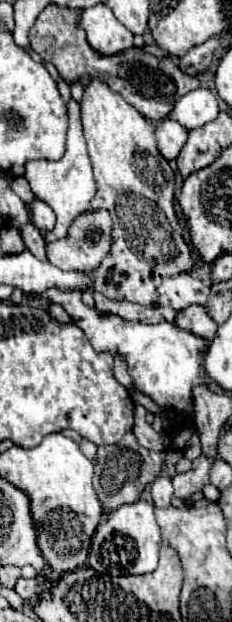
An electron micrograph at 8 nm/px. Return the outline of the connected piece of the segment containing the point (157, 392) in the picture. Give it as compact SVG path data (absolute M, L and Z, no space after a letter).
M46 291L44 295L40 295L40 297L44 297L44 299L48 299L50 303L60 303L64 309L66 309L66 313L72 317L72 323L76 325L76 327L80 327L82 331L84 331L84 335L88 337L88 341L90 341L90 345L98 351L98 353L102 353L102 351L108 351L108 353L112 353L112 355L120 355L120 357L124 357L124 361L126 361L126 365L128 365L128 373L132 375L132 379L134 379L134 387L142 393L142 395L148 395L148 397L152 397L160 407L168 407L168 409L176 409L176 411L180 411L182 415L188 415L188 417L192 417L194 413L192 413L192 395L190 395L190 389L196 385L196 383L200 383L202 381L202 371L200 371L200 351L202 349L206 349L206 341L202 341L200 337L196 337L196 335L192 335L190 331L184 331L184 329L178 329L174 323L168 323L168 321L162 321L162 323L156 323L156 325L150 325L150 323L142 323L142 321L126 321L126 319L122 319L122 317L118 317L118 315L114 315L114 313L102 313L102 311L98 311L96 307L86 307L81 300L82 291Z

